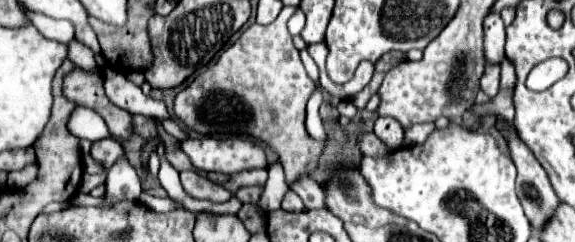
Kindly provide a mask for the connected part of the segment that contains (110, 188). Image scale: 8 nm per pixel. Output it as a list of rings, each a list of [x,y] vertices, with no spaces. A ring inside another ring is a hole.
[[[126,156],[118,158],[106,176],[106,194],[92,198],[90,194],[78,192],[72,203],[77,206],[110,206],[120,200],[138,200],[142,192],[140,178]]]

